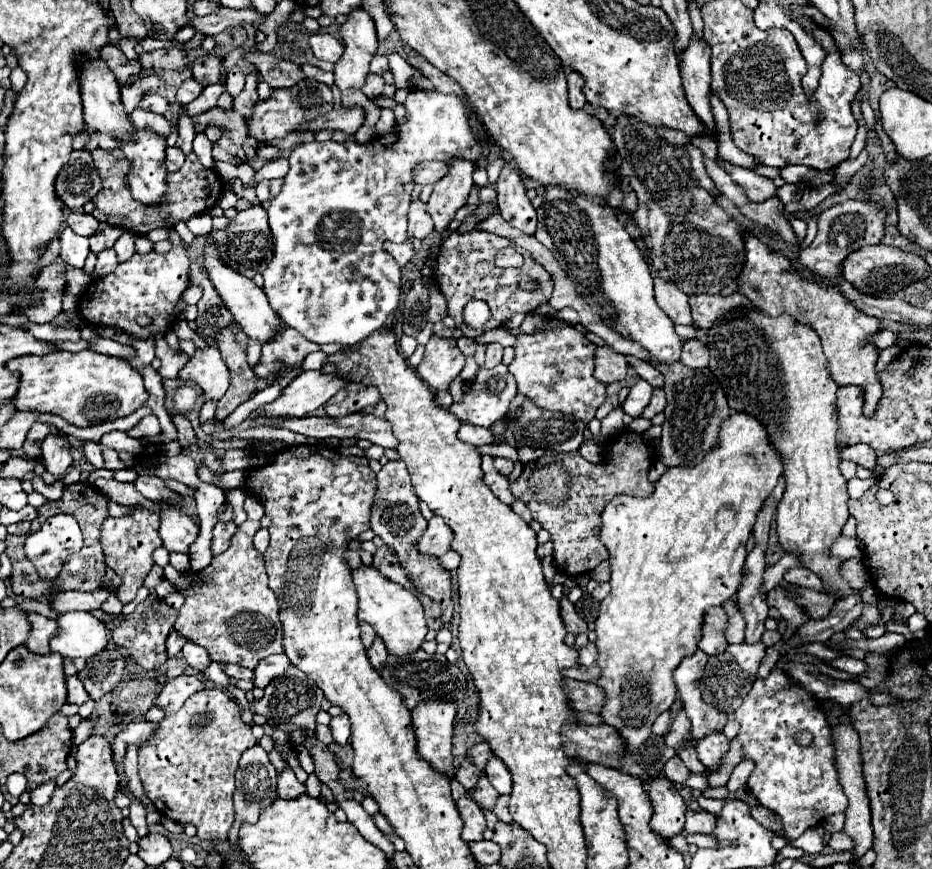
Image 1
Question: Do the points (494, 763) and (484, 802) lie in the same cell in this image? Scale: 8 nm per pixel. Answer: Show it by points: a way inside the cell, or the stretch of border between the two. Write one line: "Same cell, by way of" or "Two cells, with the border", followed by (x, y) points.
Two cells, with the border (483, 772), (500, 795)

